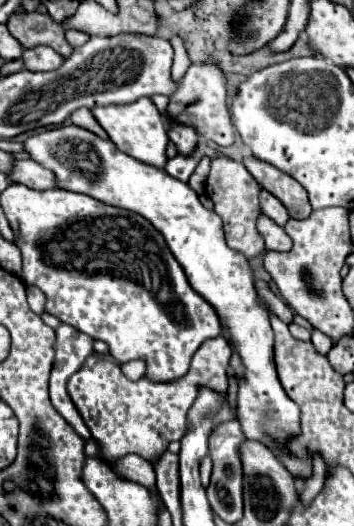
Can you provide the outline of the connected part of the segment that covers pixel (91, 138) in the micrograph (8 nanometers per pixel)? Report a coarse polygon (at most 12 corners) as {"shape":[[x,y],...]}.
{"shape":[[75,125],[25,139],[59,189],[157,227],[241,357],[237,421],[293,479],[299,407],[249,261],[187,183]]}

